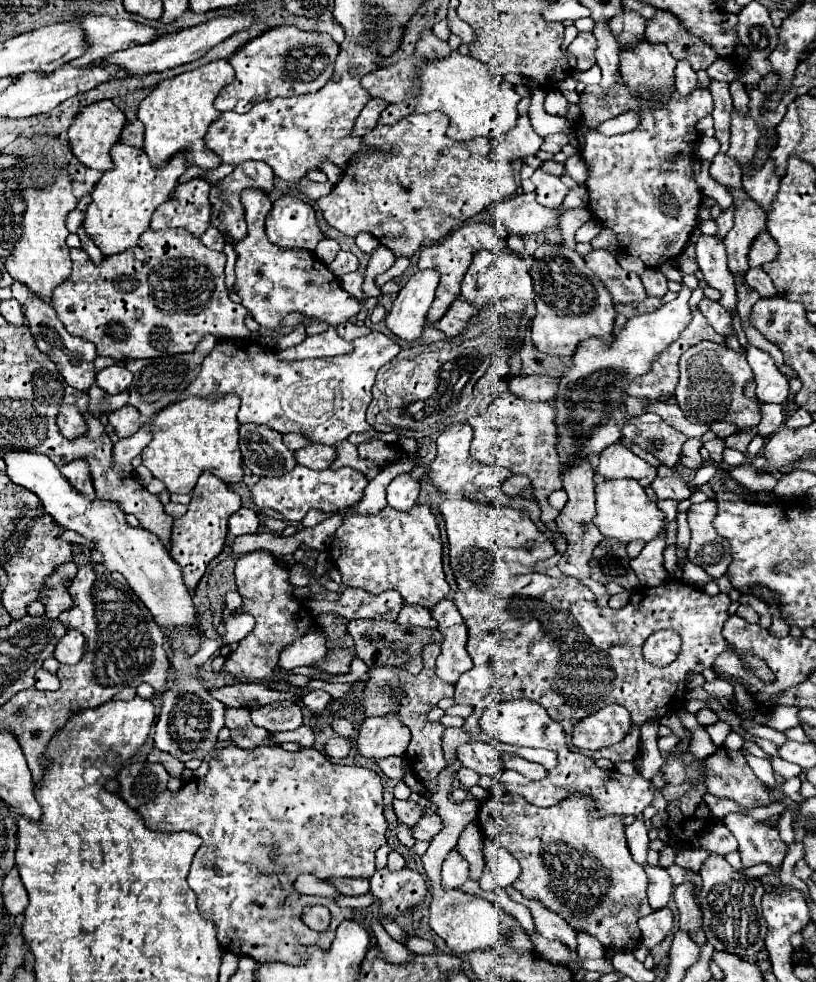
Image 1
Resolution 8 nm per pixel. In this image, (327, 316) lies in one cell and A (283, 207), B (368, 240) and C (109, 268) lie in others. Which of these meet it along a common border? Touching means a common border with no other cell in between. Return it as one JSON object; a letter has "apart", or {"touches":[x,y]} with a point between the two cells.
{"A":{"touches":[276,243]},"B":"apart","C":{"touches":[245,307]}}

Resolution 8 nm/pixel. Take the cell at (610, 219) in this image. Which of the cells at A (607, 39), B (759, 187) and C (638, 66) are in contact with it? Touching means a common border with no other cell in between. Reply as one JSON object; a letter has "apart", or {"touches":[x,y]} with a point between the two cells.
{"A":{"touches":[610,87]},"B":"apart","C":{"touches":[641,100]}}

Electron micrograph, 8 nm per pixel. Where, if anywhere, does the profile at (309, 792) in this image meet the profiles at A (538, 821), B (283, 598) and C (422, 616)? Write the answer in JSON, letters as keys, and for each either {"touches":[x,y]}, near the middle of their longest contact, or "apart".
{"A":"apart","B":"apart","C":"apart"}

